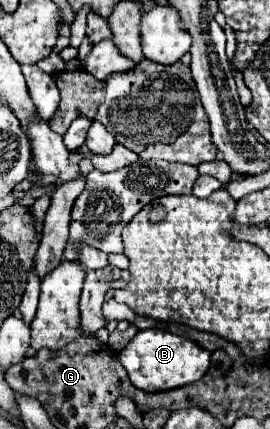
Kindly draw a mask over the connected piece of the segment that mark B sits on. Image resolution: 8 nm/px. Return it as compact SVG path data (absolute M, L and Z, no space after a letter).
M151 328L151 330L139 330L135 338L119 352L119 362L129 374L129 380L135 388L143 392L165 392L165 390L175 390L187 384L193 384L203 378L203 374L209 368L209 352L199 348L195 342L189 338Z

